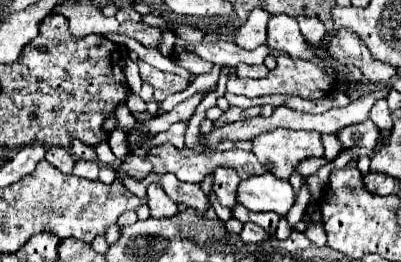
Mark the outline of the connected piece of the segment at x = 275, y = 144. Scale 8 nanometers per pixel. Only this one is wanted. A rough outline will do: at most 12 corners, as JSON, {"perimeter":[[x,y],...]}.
{"perimeter":[[274,129],[252,153],[288,179],[306,157],[324,157],[322,135]]}

